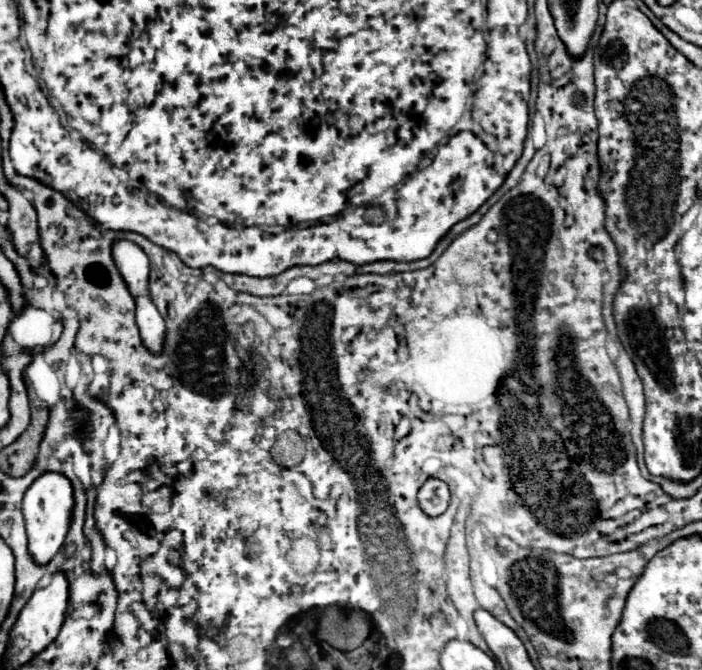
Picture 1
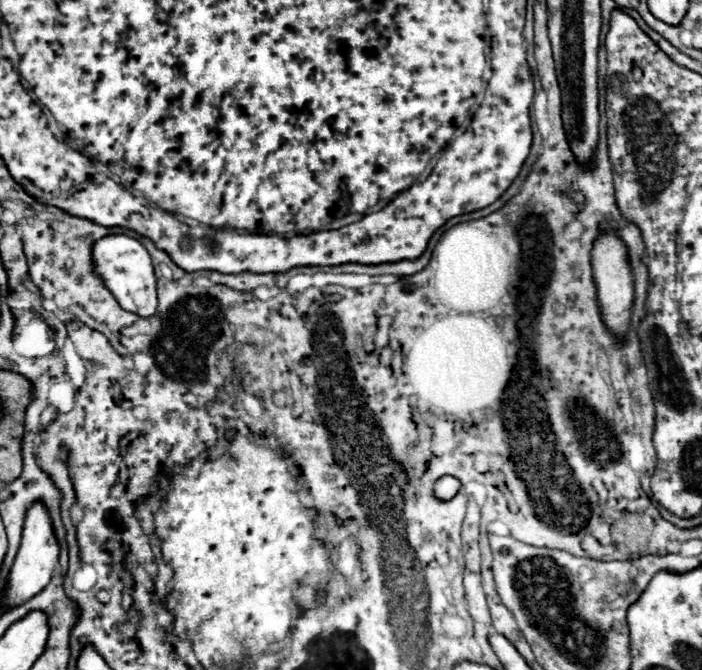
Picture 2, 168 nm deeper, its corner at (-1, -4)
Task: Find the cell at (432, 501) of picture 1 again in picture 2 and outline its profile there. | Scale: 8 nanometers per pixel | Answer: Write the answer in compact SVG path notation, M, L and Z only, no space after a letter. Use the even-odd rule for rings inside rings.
M452 475L440 477L440 479L436 481L436 485L434 485L436 497L438 497L438 499L444 499L444 501L452 499L452 497L458 493L458 489L460 489L460 481L458 481L456 477L452 477Z

